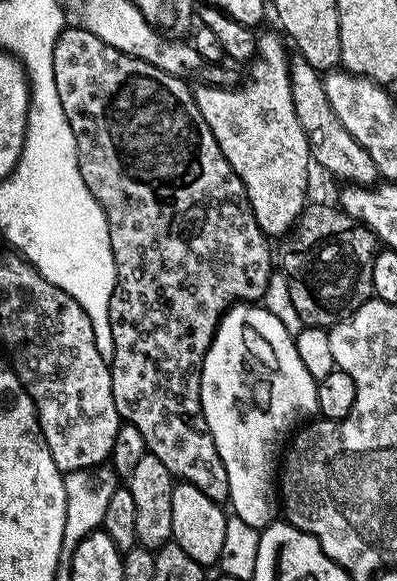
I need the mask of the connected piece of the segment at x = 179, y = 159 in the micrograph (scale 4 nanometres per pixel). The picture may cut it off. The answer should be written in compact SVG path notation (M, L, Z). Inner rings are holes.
M67 27L56 39L56 51L52 51L52 71L56 71L56 91L60 91L60 108L64 111L64 115L68 115L72 135L76 135L80 175L84 175L84 183L88 191L92 191L96 203L100 203L100 207L106 213L106 222L110 228L112 255L118 272L110 300L114 358L108 363L112 379L112 395L116 399L116 411L125 424L136 427L136 431L144 435L147 450L152 455L156 455L156 459L160 459L164 467L168 467L171 477L204 491L208 499L219 503L229 502L228 471L224 471L224 459L220 459L220 451L216 451L212 431L202 414L200 399L202 364L214 338L214 332L218 330L218 322L221 321L222 314L232 305L258 303L265 298L272 272L271 242L256 223L252 215L252 207L248 203L248 195L244 191L244 183L236 175L236 171L232 171L228 159L224 159L212 131L208 131L208 123L204 123L204 115L200 115L200 107L196 107L191 86L183 78L168 75L152 67L152 63L144 63L132 55L124 55L124 51L116 51L116 47L108 47L104 39L92 35L87 29L81 27Z

